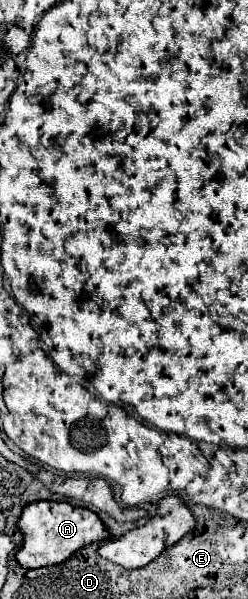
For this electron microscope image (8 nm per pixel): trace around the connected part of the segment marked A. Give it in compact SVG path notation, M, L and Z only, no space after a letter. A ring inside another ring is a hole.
M58 501L28 503L16 525L24 537L22 549L16 553L16 561L26 569L56 565L58 561L66 561L70 553L82 549L82 545L90 545L110 537L104 523L98 519L94 511L86 507L74 507L70 503L58 503Z

